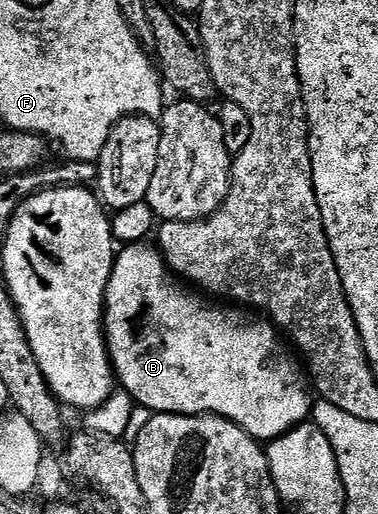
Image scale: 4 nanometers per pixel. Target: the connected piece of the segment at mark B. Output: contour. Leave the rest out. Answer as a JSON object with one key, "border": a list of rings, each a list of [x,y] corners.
{"border":[[[146,243],[127,244],[115,256],[114,270],[106,288],[106,307],[104,310],[106,348],[110,351],[110,363],[114,366],[114,371],[121,388],[129,392],[141,408],[150,410],[151,414],[183,413],[189,417],[197,417],[199,415],[227,417],[229,421],[236,422],[249,437],[254,438],[259,443],[269,443],[276,437],[283,437],[290,429],[303,424],[311,416],[312,397],[308,392],[308,385],[304,380],[304,373],[300,368],[299,362],[297,360],[294,362],[286,353],[282,353],[278,357],[277,351],[274,350],[275,330],[265,320],[262,320],[263,322],[253,321],[252,318],[245,317],[242,313],[225,313],[222,309],[213,309],[212,306],[205,305],[200,298],[193,297],[189,293],[189,291],[191,292],[189,288],[186,288],[186,290],[181,289],[178,285],[174,285],[175,278],[172,276],[170,270],[166,268],[165,261],[162,260],[161,256],[153,248],[150,250],[148,245]]]}

